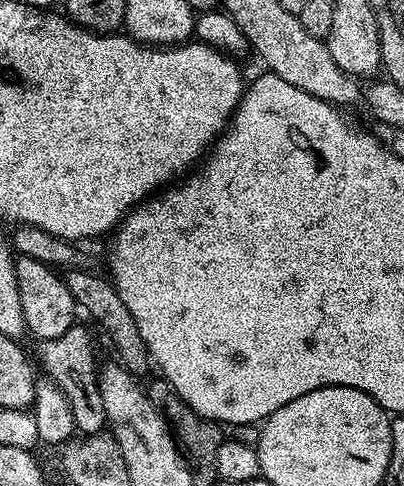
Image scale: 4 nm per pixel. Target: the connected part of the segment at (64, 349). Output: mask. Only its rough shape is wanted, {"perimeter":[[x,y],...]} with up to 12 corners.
{"perimeter":[[75,324],[38,346],[44,377],[69,401],[82,435],[107,423],[97,350]]}

